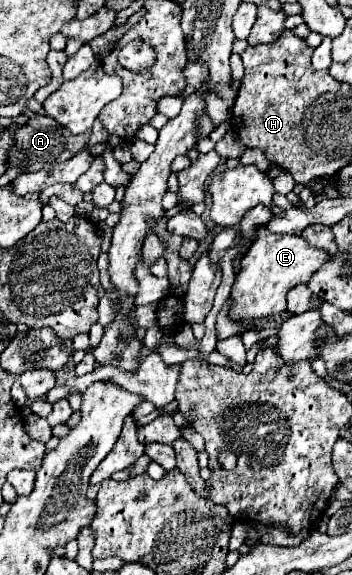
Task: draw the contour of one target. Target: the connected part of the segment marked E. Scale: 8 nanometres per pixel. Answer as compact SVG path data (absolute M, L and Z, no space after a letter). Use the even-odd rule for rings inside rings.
M260 229L250 249L240 259L240 271L230 291L230 319L232 321L254 321L266 315L276 315L286 311L286 295L298 283L306 283L316 269L328 259L324 249L310 247L298 235L278 235L266 229Z

